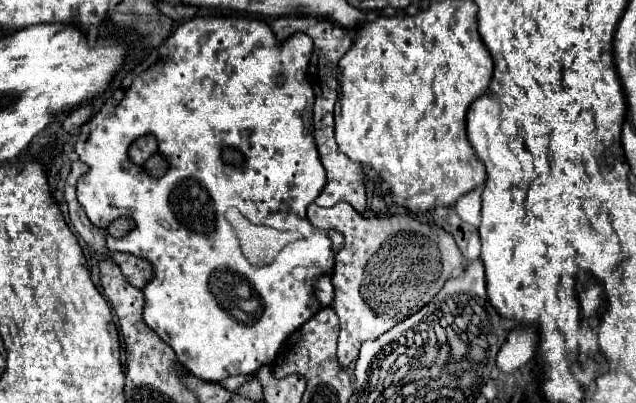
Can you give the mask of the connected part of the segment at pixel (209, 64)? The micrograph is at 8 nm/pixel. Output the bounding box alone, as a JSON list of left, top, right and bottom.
[74,16,336,382]

